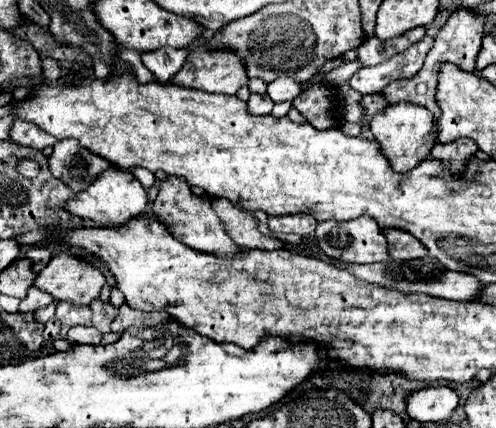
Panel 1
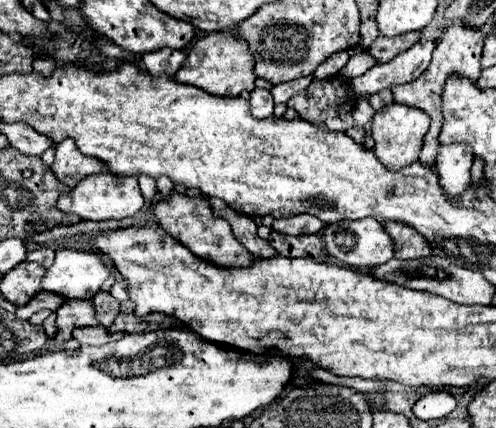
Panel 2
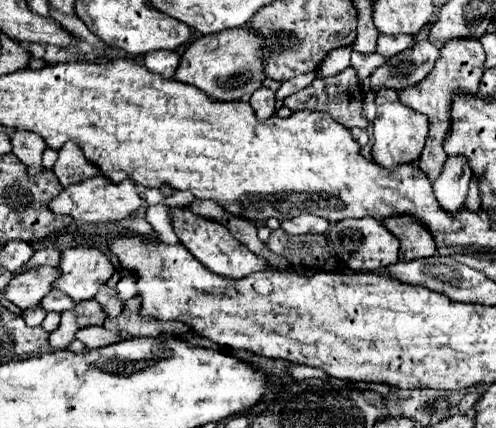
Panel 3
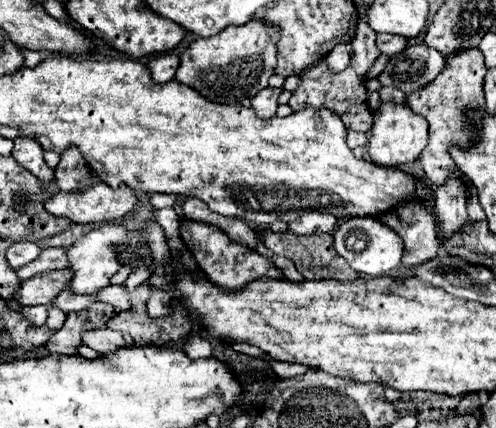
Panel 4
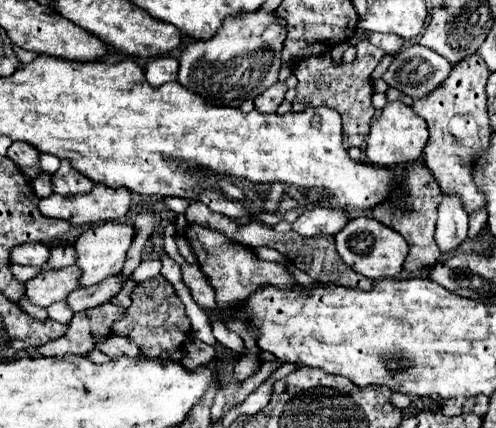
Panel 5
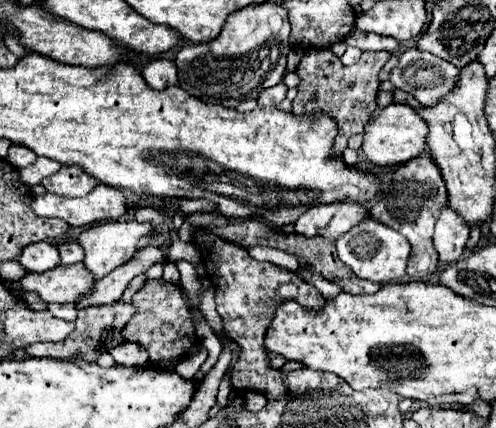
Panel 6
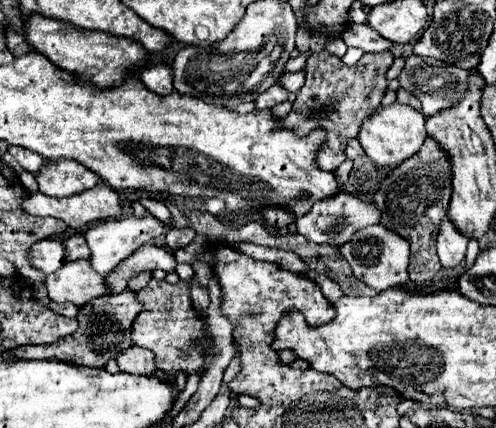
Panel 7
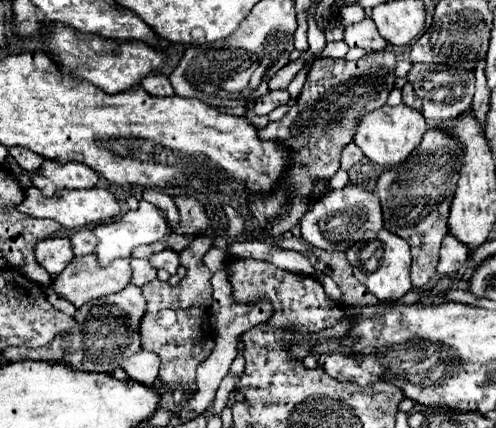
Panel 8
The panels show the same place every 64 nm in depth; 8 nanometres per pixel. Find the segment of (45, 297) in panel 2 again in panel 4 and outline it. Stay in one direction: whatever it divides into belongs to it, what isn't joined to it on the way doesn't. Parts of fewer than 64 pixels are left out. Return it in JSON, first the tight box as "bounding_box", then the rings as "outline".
{"bounding_box":[52,292,98,312],"outline":[[[60,292],[60,296],[56,296],[56,300],[52,302],[52,306],[58,306],[62,308],[64,312],[78,312],[78,310],[86,310],[90,308],[94,302],[98,302],[98,296],[96,294],[90,294],[90,296],[78,296],[74,292]]]}

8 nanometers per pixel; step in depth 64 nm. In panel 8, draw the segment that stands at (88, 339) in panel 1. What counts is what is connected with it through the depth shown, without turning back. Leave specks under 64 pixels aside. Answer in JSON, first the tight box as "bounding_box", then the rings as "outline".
{"bounding_box":[122,352,160,386],"outline":[[[138,352],[132,358],[128,358],[122,364],[122,370],[138,384],[144,386],[154,386],[156,378],[158,378],[158,368],[160,368],[160,358],[152,352]]]}

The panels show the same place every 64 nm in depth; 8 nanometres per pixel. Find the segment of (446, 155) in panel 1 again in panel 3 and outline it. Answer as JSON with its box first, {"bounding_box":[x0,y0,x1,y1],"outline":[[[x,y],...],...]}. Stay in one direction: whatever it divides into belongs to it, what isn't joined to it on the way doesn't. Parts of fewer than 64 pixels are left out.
{"bounding_box":[432,156,472,214],"outline":[[[448,156],[444,164],[444,172],[432,184],[434,196],[446,212],[452,212],[452,214],[460,212],[468,194],[470,178],[472,174],[468,168],[468,160],[464,160],[464,156]]]}

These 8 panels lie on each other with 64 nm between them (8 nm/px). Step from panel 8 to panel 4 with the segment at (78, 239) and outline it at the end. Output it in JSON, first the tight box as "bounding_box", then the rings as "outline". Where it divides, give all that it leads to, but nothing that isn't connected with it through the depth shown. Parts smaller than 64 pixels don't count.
{"bounding_box":[16,248,68,280],"outline":[[[46,248],[40,254],[40,260],[34,260],[32,264],[26,264],[16,270],[20,280],[28,280],[34,274],[42,274],[48,270],[58,270],[58,268],[68,268],[68,258],[64,248]]]}

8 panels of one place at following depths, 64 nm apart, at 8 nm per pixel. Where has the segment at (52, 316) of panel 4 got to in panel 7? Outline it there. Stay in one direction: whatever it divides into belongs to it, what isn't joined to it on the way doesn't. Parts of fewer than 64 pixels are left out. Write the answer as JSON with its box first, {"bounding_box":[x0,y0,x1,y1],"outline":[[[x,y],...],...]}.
{"bounding_box":[48,300,78,318],"outline":[[[50,300],[48,306],[50,306],[52,310],[56,310],[58,314],[66,316],[66,318],[76,318],[76,314],[78,314],[78,308],[76,308],[74,304],[58,304],[58,302],[52,302],[52,300]]]}

